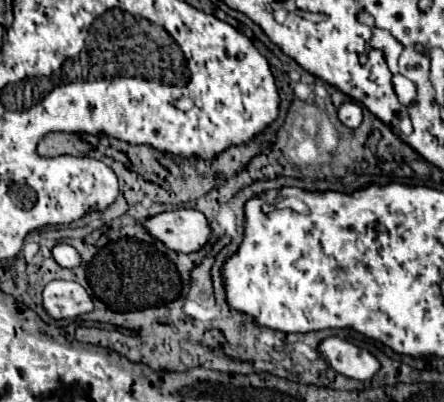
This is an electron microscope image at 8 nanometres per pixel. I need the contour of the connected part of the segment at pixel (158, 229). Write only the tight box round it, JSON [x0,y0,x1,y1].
[141,207,211,253]

